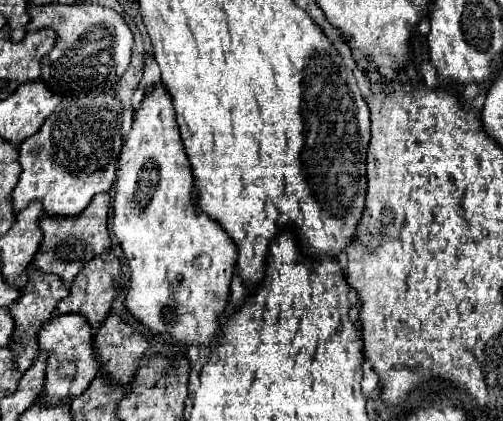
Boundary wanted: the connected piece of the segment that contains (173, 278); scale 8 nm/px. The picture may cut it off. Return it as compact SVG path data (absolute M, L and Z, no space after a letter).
M163 83L153 85L151 93L143 97L141 107L133 115L133 127L127 133L119 155L115 189L113 233L119 239L131 267L131 283L125 299L129 313L153 333L159 333L161 341L183 347L209 345L219 333L219 315L227 307L237 249L227 231L197 207L199 195L191 175L191 163L179 137L171 95Z

